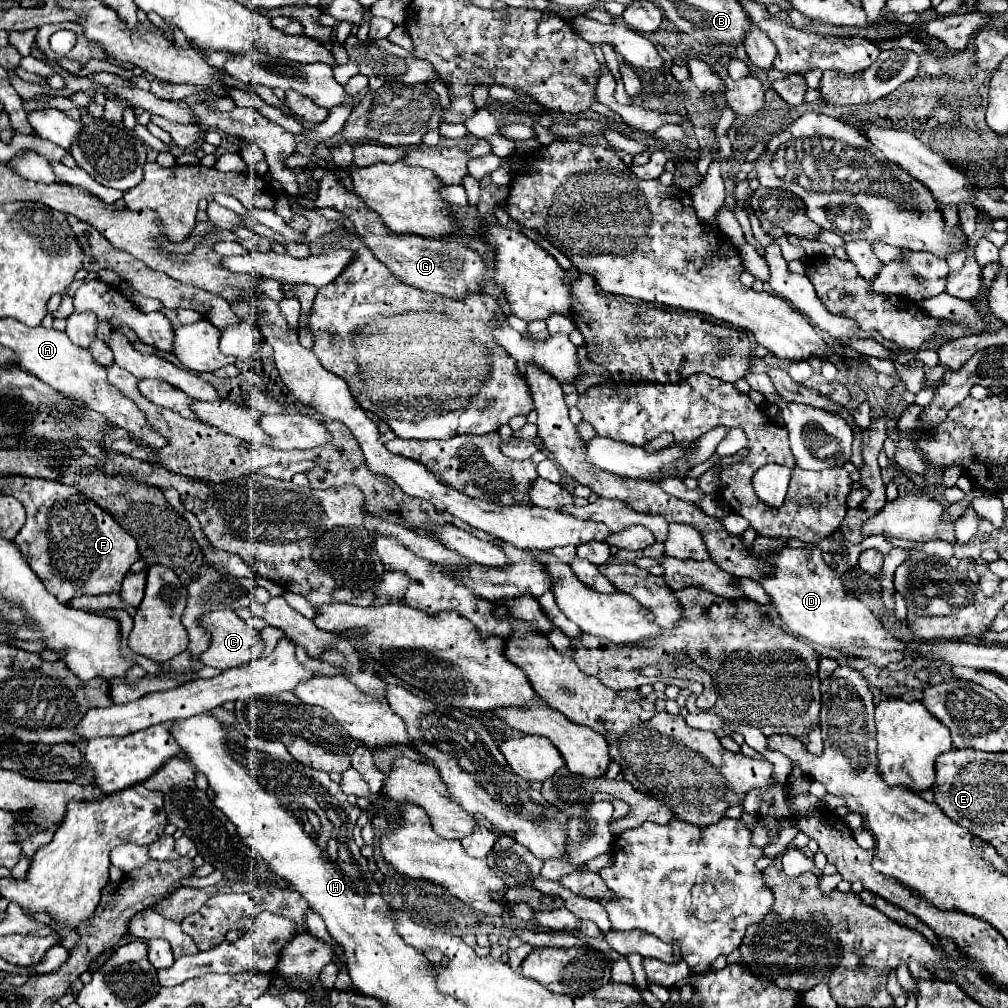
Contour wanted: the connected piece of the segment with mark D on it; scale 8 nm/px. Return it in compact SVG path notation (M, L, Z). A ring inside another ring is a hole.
M783 548L779 554L763 558L775 564L777 576L761 584L777 604L785 630L793 636L803 636L829 650L841 650L851 644L879 650L905 650L905 644L883 626L879 608L875 608L879 598L867 600L863 594L851 594L843 584L843 576L823 562L819 548Z

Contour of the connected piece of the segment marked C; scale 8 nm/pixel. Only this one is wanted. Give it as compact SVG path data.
M215 610L207 612L201 618L201 626L213 634L213 642L207 652L201 654L201 662L205 666L213 666L217 670L229 670L233 666L241 666L245 662L253 662L259 658L259 652L263 652L265 644L257 630L253 630L247 622L243 622L233 610Z

